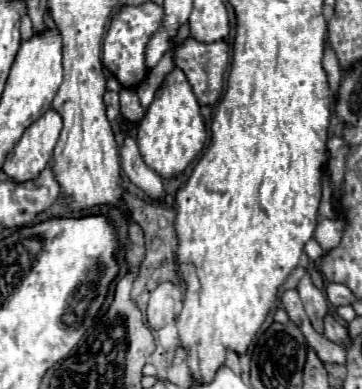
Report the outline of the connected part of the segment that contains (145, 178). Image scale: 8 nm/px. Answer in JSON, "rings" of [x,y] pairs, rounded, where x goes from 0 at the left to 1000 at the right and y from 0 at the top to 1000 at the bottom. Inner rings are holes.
{"rings":[[[348,350],[337,380],[331,380],[331,406],[337,406],[337,437],[348,442],[348,452],[381,478],[392,483],[409,506],[434,517],[439,527],[461,535],[464,530],[442,517],[442,506],[453,499],[453,478],[448,478],[448,458],[414,437],[381,386],[381,370],[370,355]]]}

